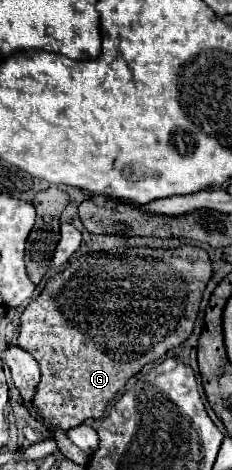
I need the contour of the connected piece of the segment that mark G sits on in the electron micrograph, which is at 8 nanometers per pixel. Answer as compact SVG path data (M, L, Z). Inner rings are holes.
M183 245L173 251L135 247L81 255L49 279L41 295L21 313L17 337L17 343L21 343L41 367L41 381L33 397L41 425L45 429L53 427L67 431L87 419L101 419L105 407L133 375L145 365L161 359L169 349L175 349L191 335L211 273L207 251Z

